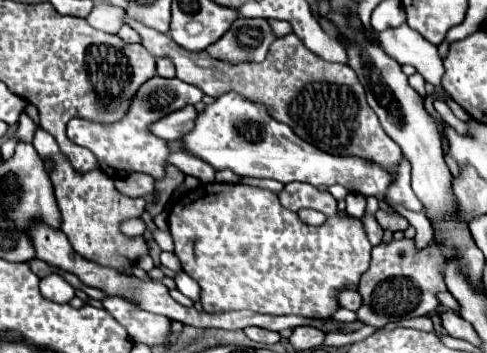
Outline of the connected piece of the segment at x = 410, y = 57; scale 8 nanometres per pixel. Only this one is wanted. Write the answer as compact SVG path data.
M401 25L401 27L395 27L395 29L387 29L387 31L383 31L383 33L379 33L379 41L381 41L381 47L385 49L385 53L389 55L389 57L393 57L399 65L413 65L423 77L425 77L425 81L429 81L429 83L433 83L433 87L435 87L435 95L429 95L424 98L424 107L426 111L432 116L433 120L437 124L439 129L444 159L449 167L451 174L454 177L460 175L460 168L457 163L447 157L447 139L443 135L443 124L441 124L441 117L435 111L434 108L431 108L434 101L445 101L447 105L450 107L452 112L456 117L461 119L462 121L468 121L471 119L471 116L459 105L457 104L449 95L447 95L447 91L441 87L441 75L443 75L443 59L441 59L441 55L439 55L439 49L433 45L433 43L429 43L425 37L421 37L415 29L411 29L409 25Z

